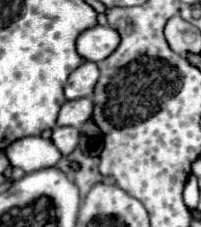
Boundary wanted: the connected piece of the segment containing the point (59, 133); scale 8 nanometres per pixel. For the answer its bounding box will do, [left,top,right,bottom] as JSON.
[52,127,78,155]

